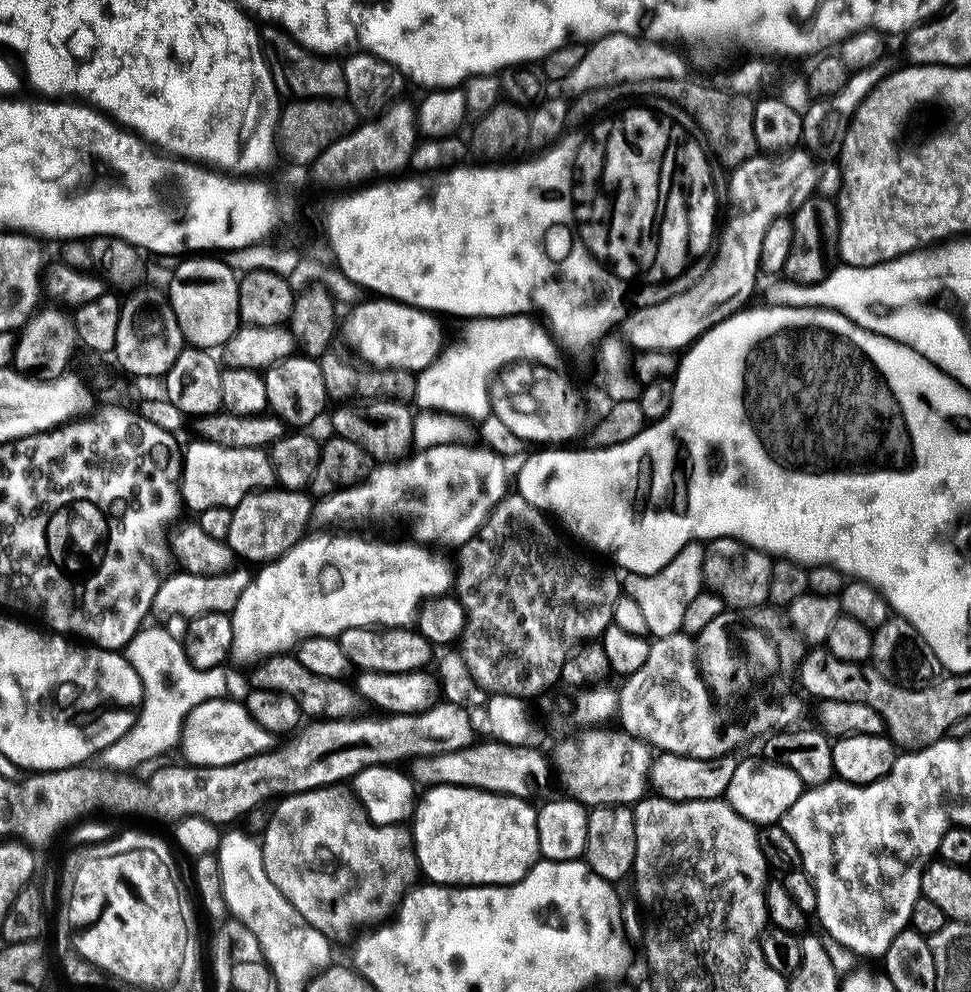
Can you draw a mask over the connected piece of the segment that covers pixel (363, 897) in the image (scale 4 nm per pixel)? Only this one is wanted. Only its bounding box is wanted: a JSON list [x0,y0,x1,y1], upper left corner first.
[262,783,418,942]

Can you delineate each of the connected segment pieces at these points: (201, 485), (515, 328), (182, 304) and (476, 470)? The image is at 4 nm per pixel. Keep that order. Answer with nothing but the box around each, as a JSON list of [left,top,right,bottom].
[[180,439,276,514],[414,314,562,422],[166,254,240,350],[310,442,510,546]]

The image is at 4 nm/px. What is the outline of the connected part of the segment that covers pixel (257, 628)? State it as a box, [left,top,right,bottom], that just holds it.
[230,530,454,665]

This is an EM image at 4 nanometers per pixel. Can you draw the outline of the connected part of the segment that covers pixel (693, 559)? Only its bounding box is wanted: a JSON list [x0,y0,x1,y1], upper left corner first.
[622,543,705,638]

